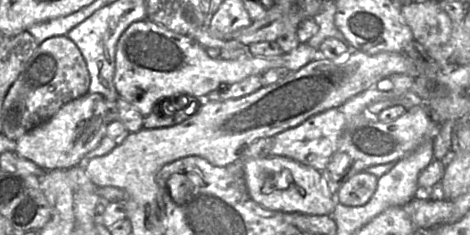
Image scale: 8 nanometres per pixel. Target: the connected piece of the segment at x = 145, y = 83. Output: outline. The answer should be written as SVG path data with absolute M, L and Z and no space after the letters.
M148 19L133 22L120 36L115 52L113 77L119 97L124 98L145 117L163 99L191 95L204 99L222 84L234 84L252 75L262 75L271 68L299 70L315 59L324 58L308 43L300 43L288 53L273 57L249 55L237 60L213 59L196 40Z

